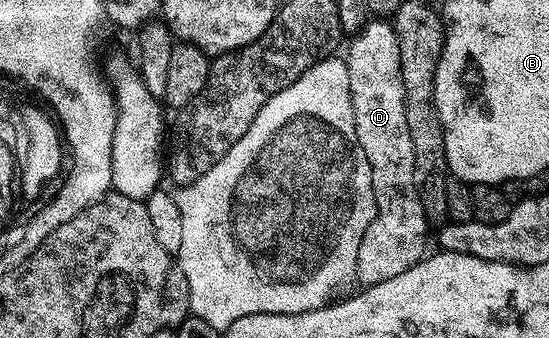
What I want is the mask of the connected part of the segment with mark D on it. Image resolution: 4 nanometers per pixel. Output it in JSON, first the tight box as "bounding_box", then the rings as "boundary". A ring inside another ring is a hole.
{"bounding_box":[344,19,428,286],"boundary":[[[370,19],[349,41],[350,50],[344,53],[344,60],[350,80],[354,130],[372,171],[372,191],[376,199],[374,222],[364,231],[358,252],[357,280],[368,286],[401,275],[427,256],[428,222],[416,177],[414,181],[412,135],[408,135],[400,43],[394,26],[386,19]]]}

